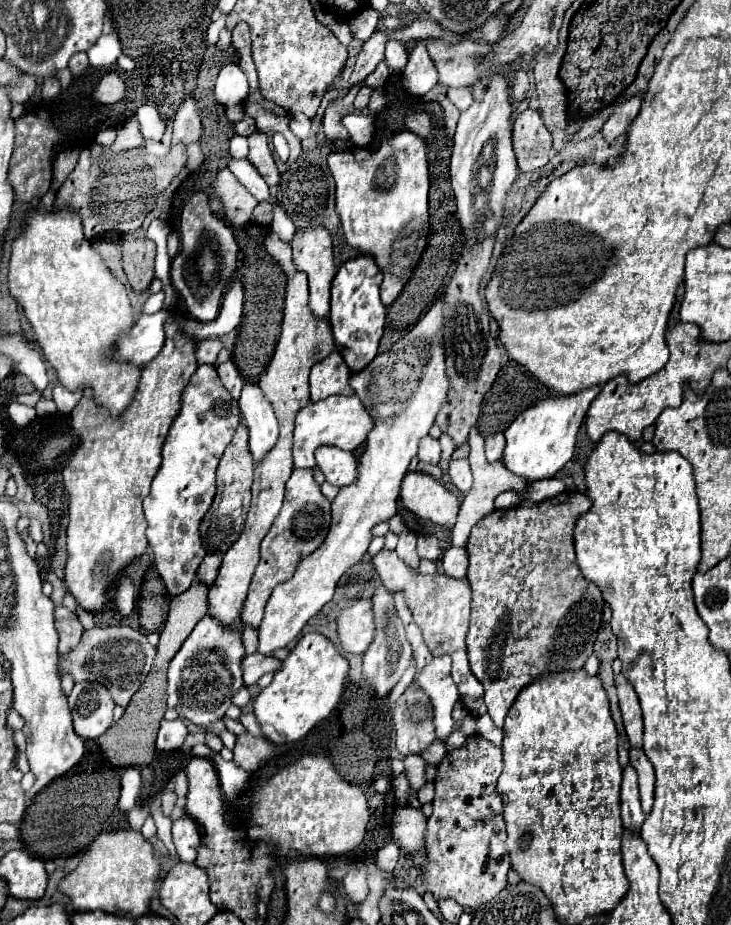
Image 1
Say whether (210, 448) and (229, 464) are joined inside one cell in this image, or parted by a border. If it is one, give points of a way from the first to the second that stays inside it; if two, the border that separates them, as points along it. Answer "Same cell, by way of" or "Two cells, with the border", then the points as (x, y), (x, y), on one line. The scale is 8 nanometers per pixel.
Two cells, with the border (217, 485), (216, 474), (220, 458), (228, 444), (232, 441), (241, 419)

